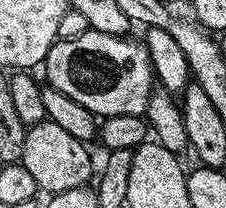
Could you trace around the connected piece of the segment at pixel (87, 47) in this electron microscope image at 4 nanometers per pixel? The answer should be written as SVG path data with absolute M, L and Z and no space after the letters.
M91 30L82 33L78 38L57 40L48 51L46 69L48 68L47 83L57 88L62 94L74 98L86 110L97 117L107 118L116 115L144 116L148 110L148 100L154 91L152 61L148 58L148 49L143 43L135 44L132 38L111 36Z

